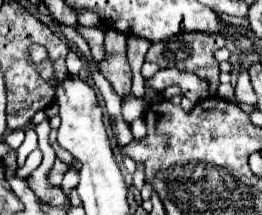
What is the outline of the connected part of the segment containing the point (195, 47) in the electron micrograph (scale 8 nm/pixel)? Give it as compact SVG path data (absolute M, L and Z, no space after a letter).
M183 32L183 34L175 34L167 40L159 40L153 42L145 54L147 62L155 62L159 64L159 68L177 68L177 70L185 70L185 72L193 72L197 74L201 80L209 82L209 92L217 94L217 86L219 86L219 64L213 58L213 54L225 46L225 36L223 34L203 34L203 32Z

